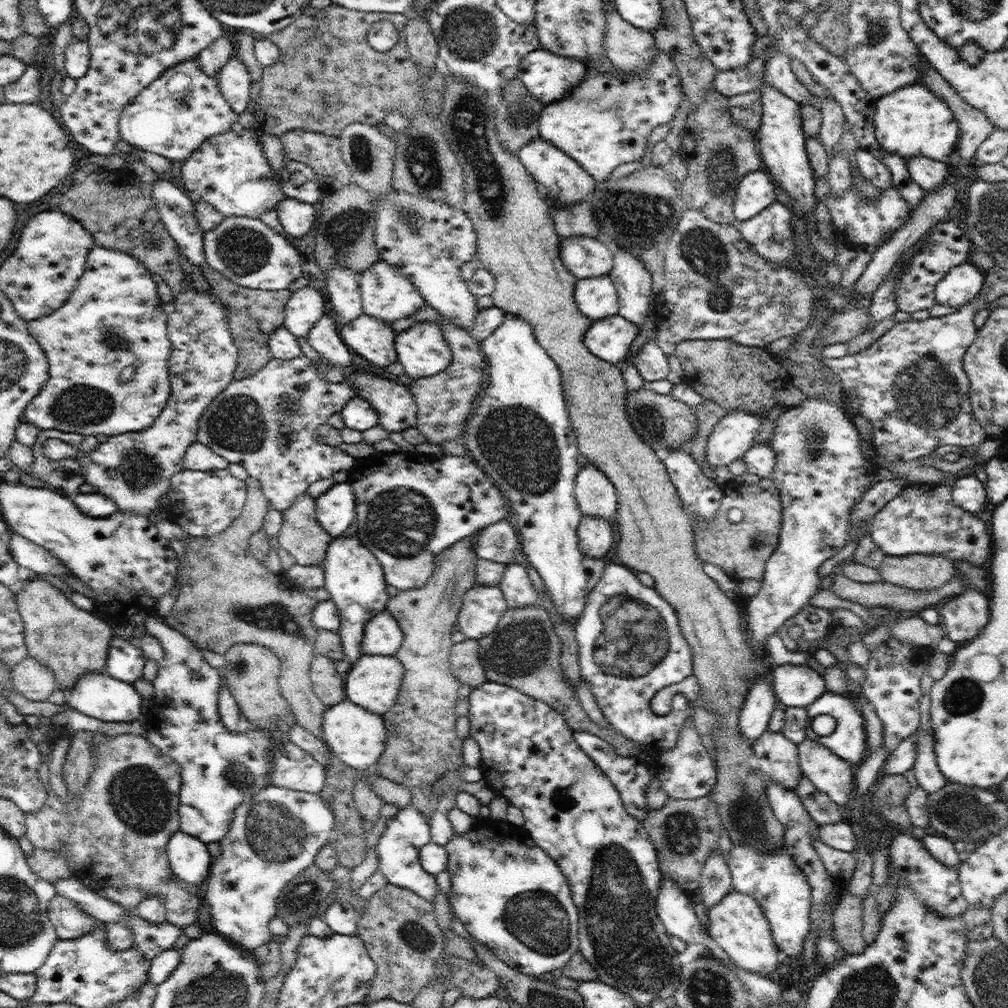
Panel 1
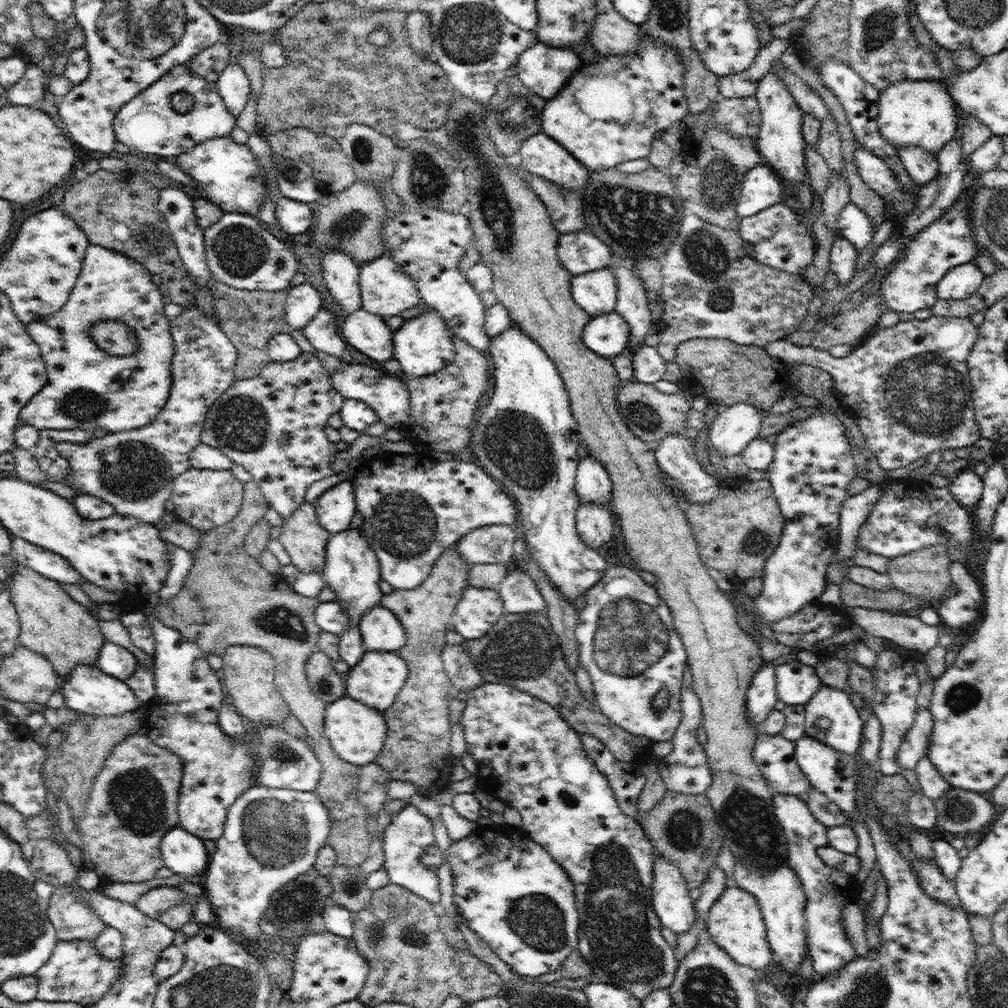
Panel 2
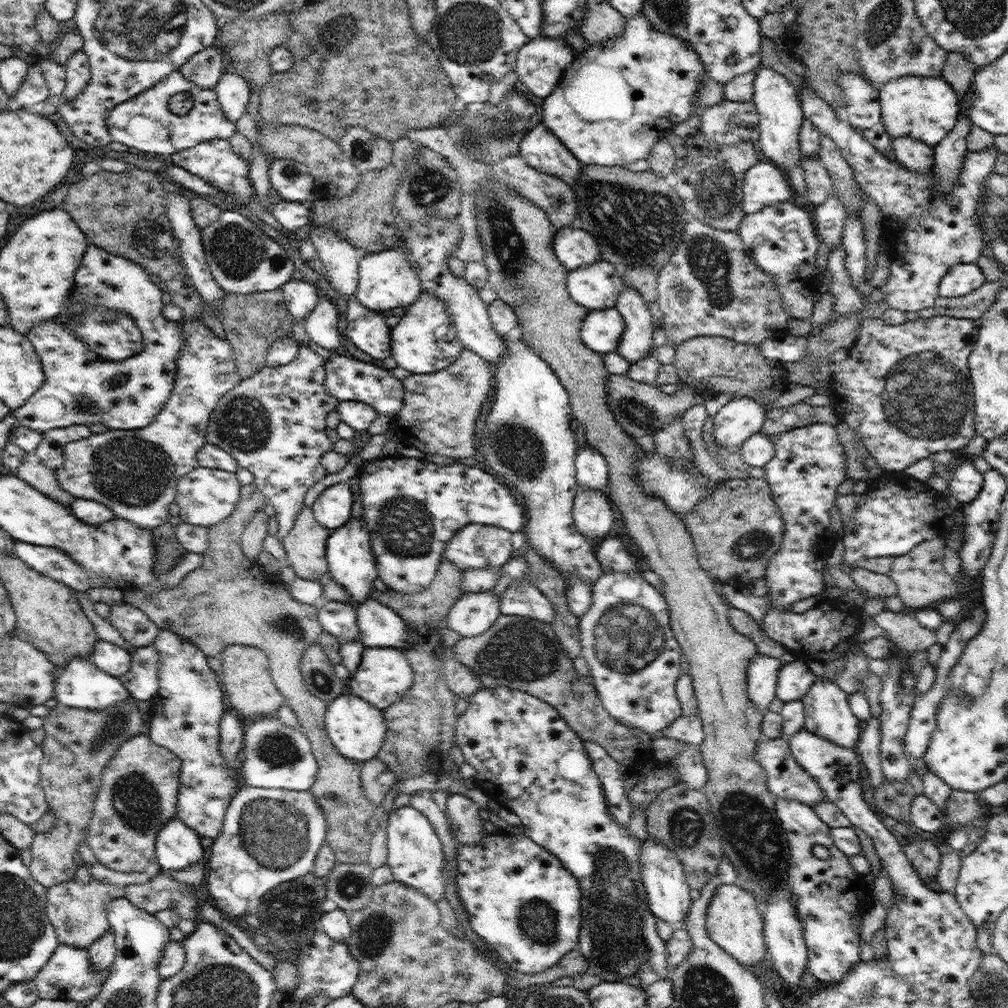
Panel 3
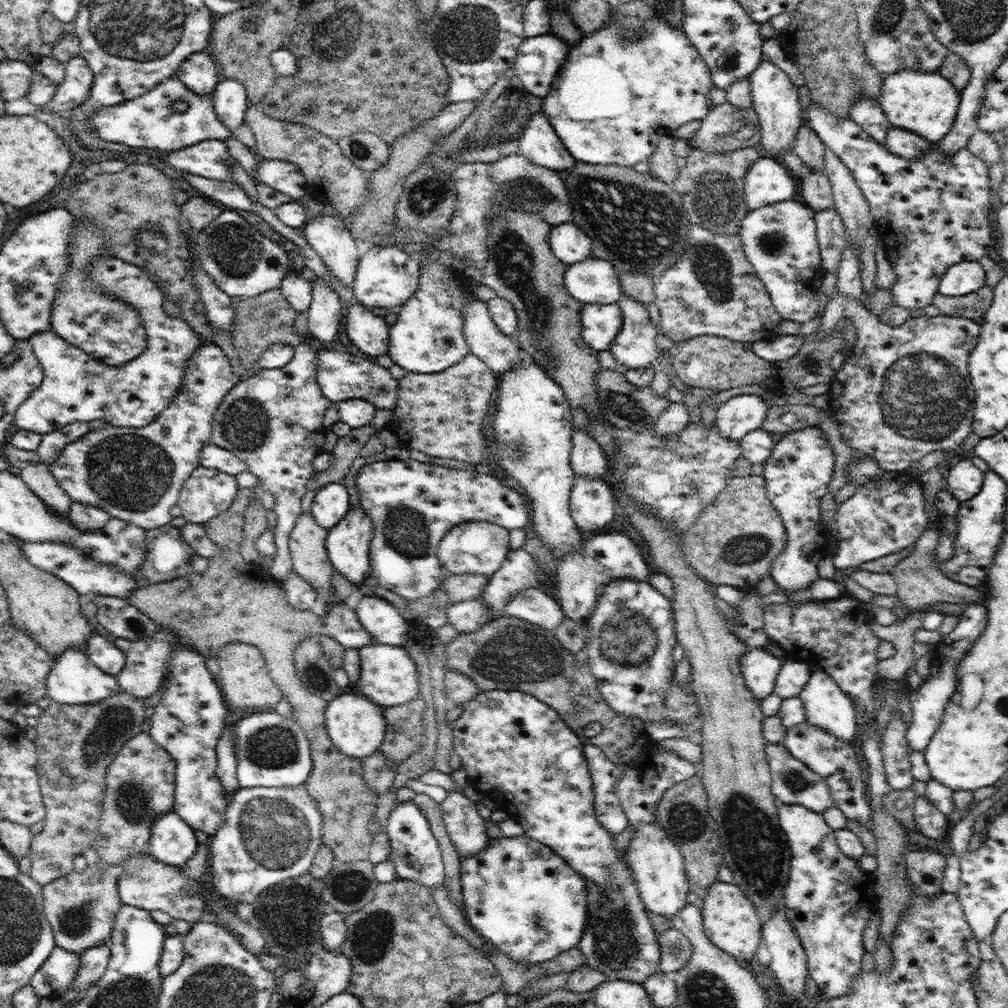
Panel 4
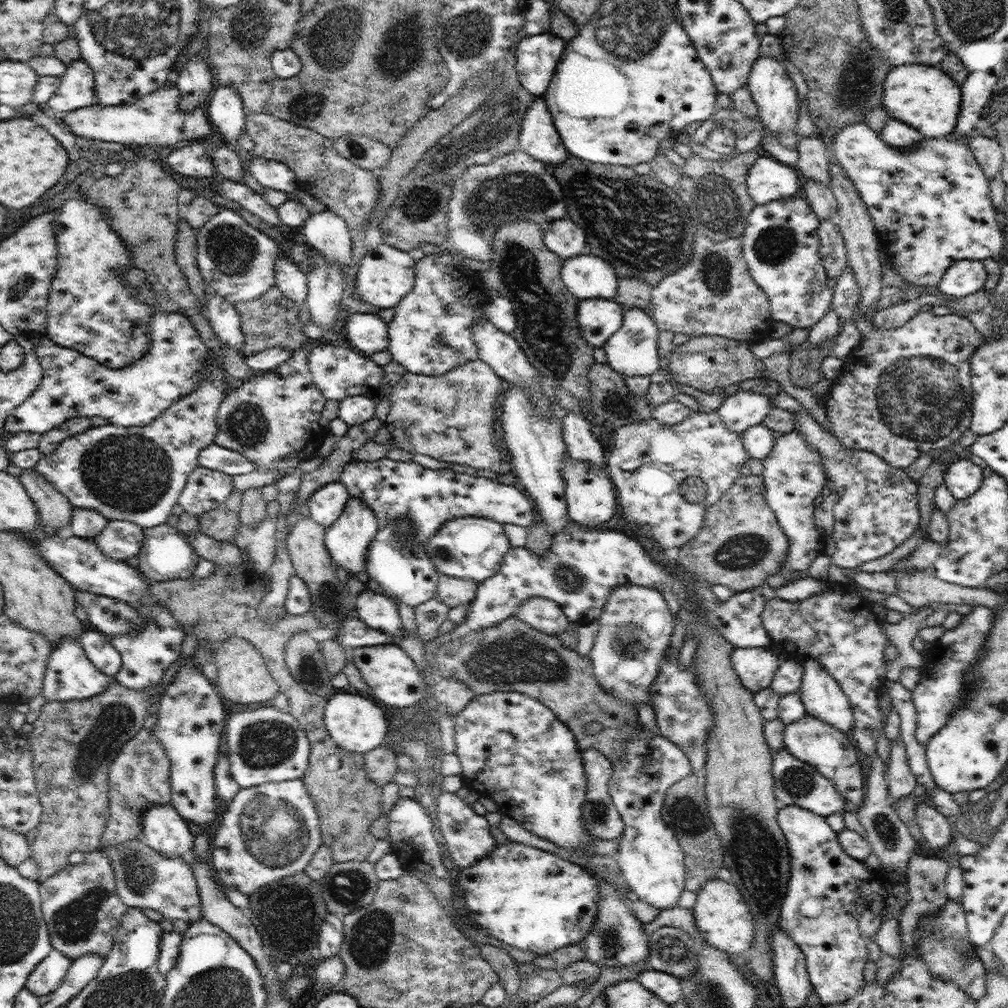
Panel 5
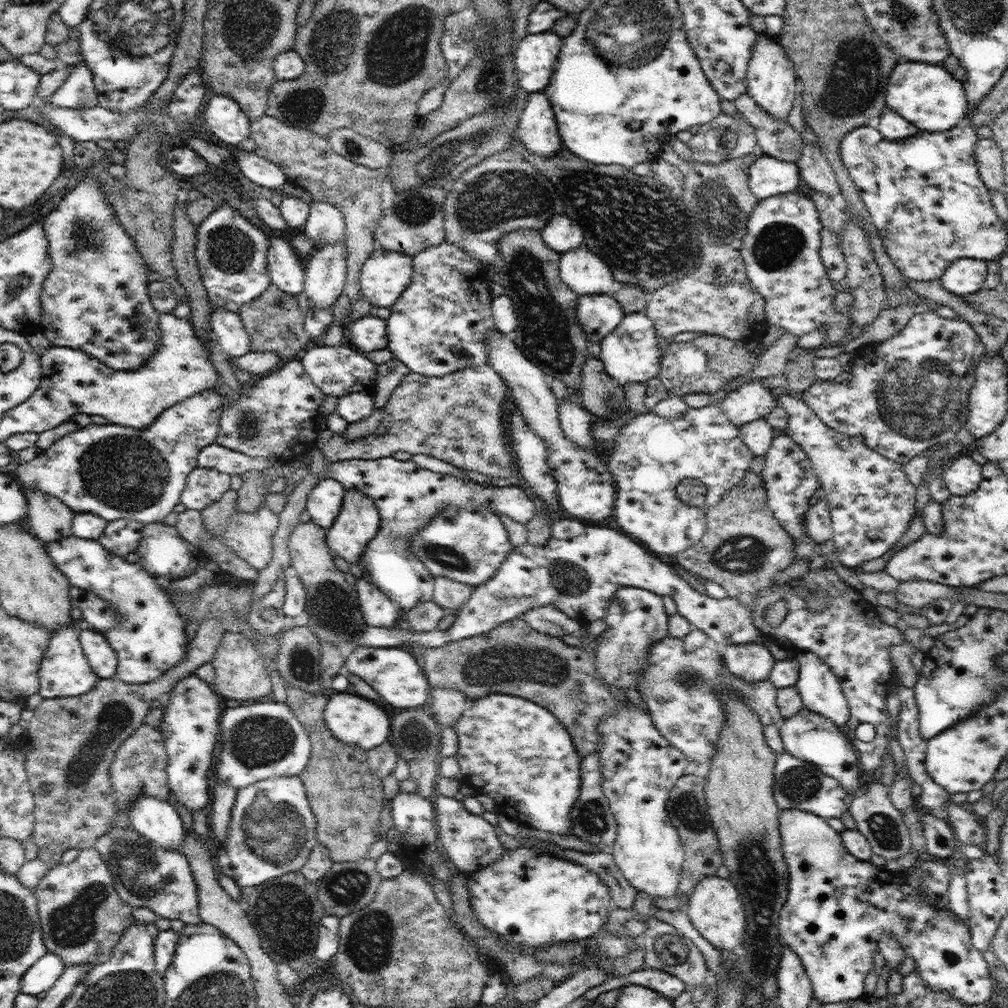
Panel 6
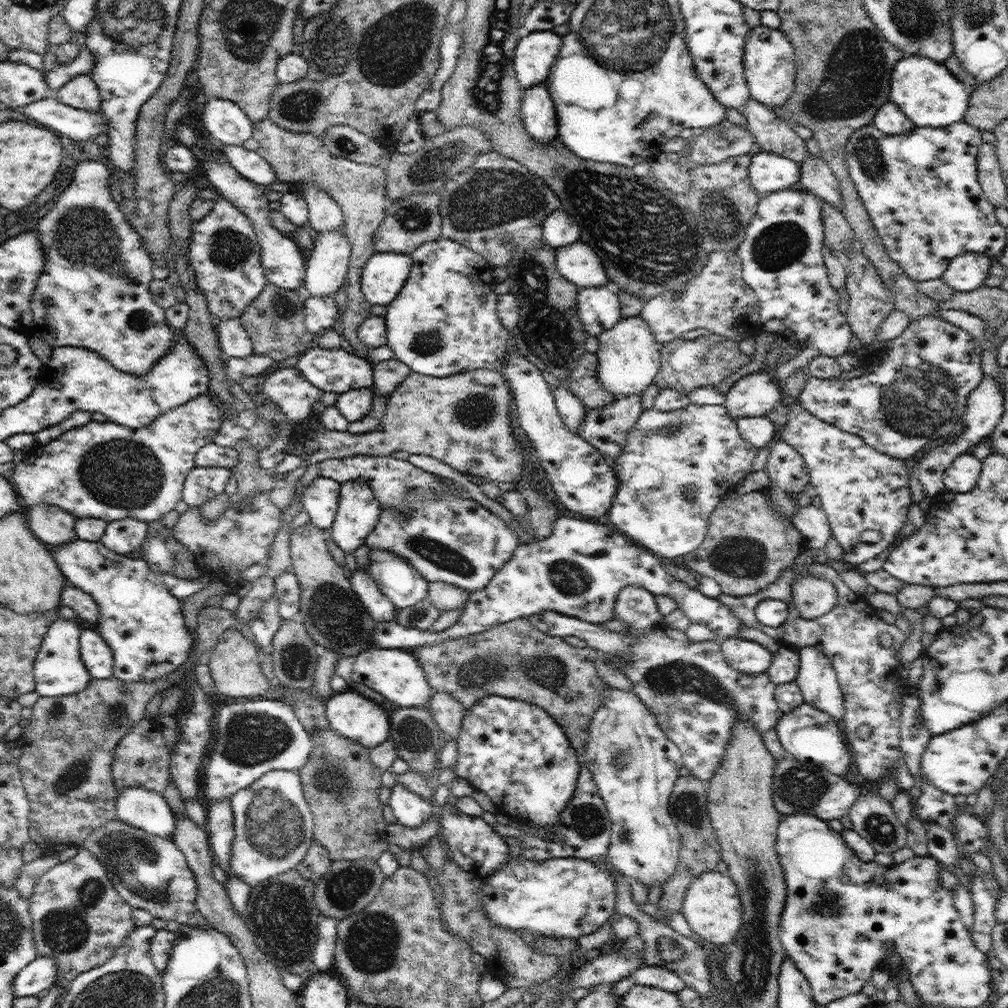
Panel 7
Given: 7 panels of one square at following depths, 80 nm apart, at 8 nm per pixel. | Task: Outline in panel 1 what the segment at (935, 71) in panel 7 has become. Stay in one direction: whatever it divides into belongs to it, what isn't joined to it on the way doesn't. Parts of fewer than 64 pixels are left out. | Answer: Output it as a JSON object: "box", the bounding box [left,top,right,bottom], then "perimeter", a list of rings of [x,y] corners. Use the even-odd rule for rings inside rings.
{"box":[875,82,959,162],"perimeter":[[[916,82],[876,100],[875,137],[884,150],[901,156],[905,161],[913,156],[926,156],[949,162],[959,140],[958,122],[950,107],[925,84]]]}

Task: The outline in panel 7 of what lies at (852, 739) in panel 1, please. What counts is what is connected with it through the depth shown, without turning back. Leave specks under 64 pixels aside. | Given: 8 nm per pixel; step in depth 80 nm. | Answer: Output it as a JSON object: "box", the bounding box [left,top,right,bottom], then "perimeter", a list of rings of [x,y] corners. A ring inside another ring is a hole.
{"box":[795,646,845,722],"perimeter":[[[804,646],[797,651],[799,652],[800,664],[795,681],[800,687],[803,702],[827,712],[839,722],[845,715],[844,694],[842,694],[836,671],[830,659],[819,650],[818,646]]]}

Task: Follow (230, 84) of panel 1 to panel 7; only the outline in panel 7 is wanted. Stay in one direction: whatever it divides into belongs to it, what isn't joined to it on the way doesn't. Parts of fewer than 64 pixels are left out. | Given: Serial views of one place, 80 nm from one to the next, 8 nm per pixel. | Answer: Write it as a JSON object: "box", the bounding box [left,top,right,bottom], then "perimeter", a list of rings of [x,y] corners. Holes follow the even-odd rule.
{"box":[202,98,253,146],"perimeter":[[[210,98],[202,105],[202,125],[213,140],[243,146],[253,137],[252,123],[245,112],[231,100]]]}

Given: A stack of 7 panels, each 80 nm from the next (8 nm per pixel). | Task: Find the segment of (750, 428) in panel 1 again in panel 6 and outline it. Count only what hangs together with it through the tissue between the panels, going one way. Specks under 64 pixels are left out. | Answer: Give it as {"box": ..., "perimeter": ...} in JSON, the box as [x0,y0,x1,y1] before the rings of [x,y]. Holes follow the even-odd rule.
{"box":[720,379,778,426],"perimeter":[[[758,379],[742,384],[728,392],[720,407],[734,426],[758,419],[766,419],[770,411],[778,406],[777,391],[766,388]]]}

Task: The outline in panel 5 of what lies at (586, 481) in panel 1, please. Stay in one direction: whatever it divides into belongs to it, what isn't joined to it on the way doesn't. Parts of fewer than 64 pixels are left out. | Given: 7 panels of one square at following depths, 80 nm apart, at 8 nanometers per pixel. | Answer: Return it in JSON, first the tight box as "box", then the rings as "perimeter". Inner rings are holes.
{"box":[563,411,606,469],"perimeter":[[[567,411],[563,420],[563,437],[568,455],[574,461],[592,463],[598,469],[606,467],[606,456],[600,442],[590,431],[590,417]]]}

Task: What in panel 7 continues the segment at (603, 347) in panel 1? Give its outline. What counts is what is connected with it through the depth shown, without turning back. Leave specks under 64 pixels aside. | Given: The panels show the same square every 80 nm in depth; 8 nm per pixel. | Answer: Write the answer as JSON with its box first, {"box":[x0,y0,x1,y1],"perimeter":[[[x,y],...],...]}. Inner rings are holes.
{"box":[577,286,621,337],"perimeter":[[[606,286],[580,288],[577,294],[577,311],[586,333],[600,337],[621,320],[618,295]]]}

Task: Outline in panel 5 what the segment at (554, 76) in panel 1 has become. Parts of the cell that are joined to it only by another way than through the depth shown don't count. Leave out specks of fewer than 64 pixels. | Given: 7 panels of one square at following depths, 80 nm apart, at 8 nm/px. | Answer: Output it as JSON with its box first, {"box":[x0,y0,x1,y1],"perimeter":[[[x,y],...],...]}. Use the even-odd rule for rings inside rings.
{"box":[516,32,567,97],"perimeter":[[[552,32],[526,35],[516,47],[516,72],[522,86],[535,97],[543,96],[556,72],[567,41]]]}

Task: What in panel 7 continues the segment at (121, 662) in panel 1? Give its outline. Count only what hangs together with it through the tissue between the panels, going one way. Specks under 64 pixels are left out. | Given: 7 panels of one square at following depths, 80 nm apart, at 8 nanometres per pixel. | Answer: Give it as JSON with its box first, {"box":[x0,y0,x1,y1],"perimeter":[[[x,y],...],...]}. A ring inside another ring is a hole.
{"box":[79,625,114,679],"perimeter":[[[86,625],[79,636],[82,660],[92,679],[113,676],[114,657],[112,649],[94,627]]]}

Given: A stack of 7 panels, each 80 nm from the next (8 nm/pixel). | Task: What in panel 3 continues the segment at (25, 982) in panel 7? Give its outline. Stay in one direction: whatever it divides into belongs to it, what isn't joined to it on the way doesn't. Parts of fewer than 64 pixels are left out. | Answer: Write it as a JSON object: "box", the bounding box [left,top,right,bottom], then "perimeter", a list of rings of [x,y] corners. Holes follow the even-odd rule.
{"box":[33,946,108,1005],"perimeter":[[[58,946],[58,949],[50,957],[50,960],[41,968],[41,971],[33,978],[39,990],[39,998],[50,1000],[72,999],[81,1005],[92,1000],[100,991],[103,982],[108,978],[108,971],[97,971],[92,965],[92,961],[86,948],[74,948],[74,946]]]}

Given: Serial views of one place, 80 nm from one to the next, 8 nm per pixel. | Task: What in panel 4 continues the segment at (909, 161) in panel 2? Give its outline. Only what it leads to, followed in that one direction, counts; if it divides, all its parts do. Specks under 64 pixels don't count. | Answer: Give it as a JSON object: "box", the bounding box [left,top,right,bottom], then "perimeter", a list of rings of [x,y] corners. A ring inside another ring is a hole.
{"box":[885,126,932,160],"perimeter":[[[891,126],[885,137],[885,147],[906,160],[915,160],[915,158],[920,158],[926,154],[931,149],[932,144],[922,136],[905,128]]]}

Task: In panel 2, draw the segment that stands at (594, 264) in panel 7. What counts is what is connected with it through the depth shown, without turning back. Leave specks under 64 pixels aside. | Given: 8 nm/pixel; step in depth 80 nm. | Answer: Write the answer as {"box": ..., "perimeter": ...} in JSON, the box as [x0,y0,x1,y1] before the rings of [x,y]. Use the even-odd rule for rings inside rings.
{"box":[571,264,617,318],"perimeter":[[[614,264],[600,270],[574,274],[572,277],[571,293],[574,302],[591,318],[615,310],[617,280],[613,270]]]}

